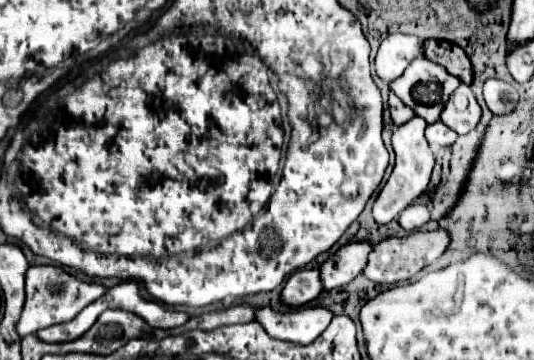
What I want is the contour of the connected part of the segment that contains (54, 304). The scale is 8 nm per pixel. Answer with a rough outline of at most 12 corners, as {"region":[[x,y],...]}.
{"region":[[32,265],[20,337],[72,321],[106,293],[62,267]]}

